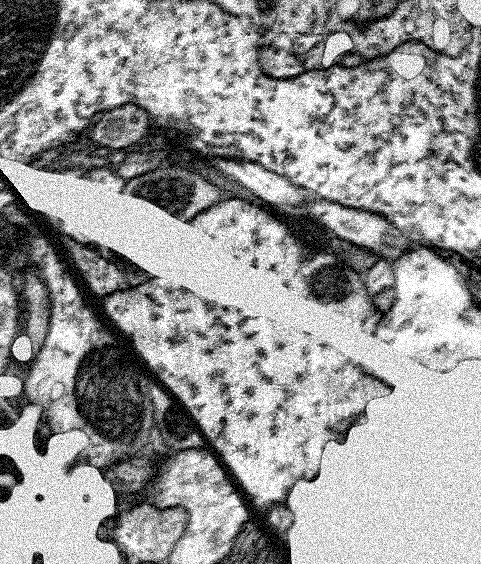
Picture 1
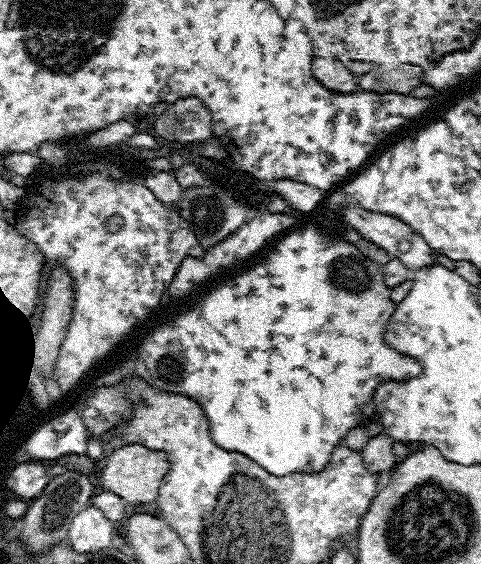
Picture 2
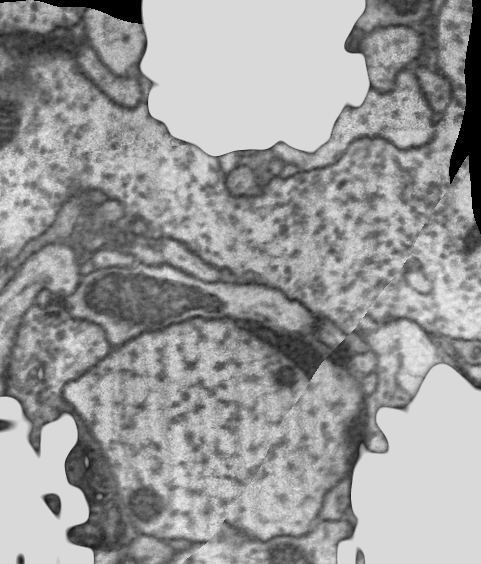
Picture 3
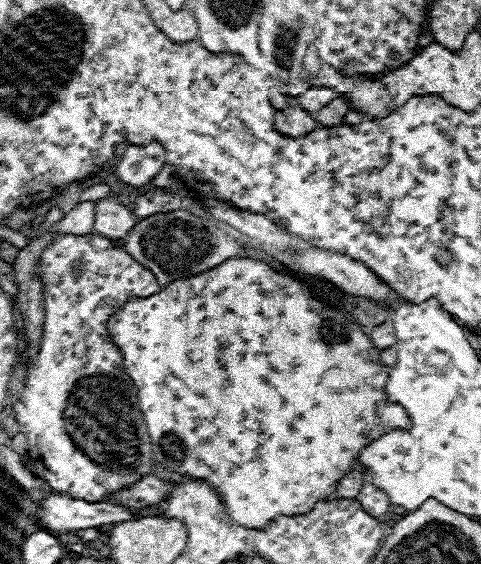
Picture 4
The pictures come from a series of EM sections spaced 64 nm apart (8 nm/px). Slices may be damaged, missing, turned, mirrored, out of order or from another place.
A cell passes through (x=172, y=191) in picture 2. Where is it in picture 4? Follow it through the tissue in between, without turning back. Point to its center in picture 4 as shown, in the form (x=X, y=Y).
(x=112, y=220)

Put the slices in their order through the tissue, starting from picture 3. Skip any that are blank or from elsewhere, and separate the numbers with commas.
3, 4, 1, 2

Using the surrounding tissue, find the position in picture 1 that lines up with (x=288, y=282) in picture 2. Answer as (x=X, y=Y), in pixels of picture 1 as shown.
(x=262, y=329)

